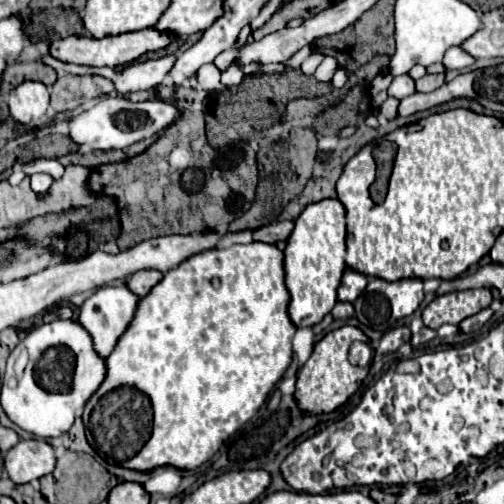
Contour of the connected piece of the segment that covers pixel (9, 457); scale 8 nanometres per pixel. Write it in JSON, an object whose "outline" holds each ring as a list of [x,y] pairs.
{"outline":[[[20,440],[4,456],[4,466],[14,484],[28,484],[54,472],[54,448],[46,440]]]}

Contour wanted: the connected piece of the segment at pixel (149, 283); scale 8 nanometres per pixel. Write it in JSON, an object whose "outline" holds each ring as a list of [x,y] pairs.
{"outline":[[[140,270],[140,272],[136,272],[136,274],[132,274],[132,276],[128,278],[128,288],[142,298],[142,296],[146,296],[162,278],[164,278],[164,274],[162,274],[160,270]]]}

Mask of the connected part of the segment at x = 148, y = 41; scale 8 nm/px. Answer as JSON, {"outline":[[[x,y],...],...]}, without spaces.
{"outline":[[[146,28],[144,32],[128,32],[124,36],[106,36],[106,38],[92,38],[92,36],[68,36],[62,40],[56,40],[50,44],[50,56],[54,56],[60,62],[66,64],[84,64],[84,66],[122,66],[136,58],[140,58],[148,50],[160,50],[166,48],[174,36],[168,36],[168,32],[156,32],[154,28]]]}

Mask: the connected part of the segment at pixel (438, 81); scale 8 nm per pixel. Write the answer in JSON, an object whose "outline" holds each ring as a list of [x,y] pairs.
{"outline":[[[426,74],[420,80],[416,80],[416,90],[418,92],[432,92],[444,84],[446,76],[444,74]]]}

